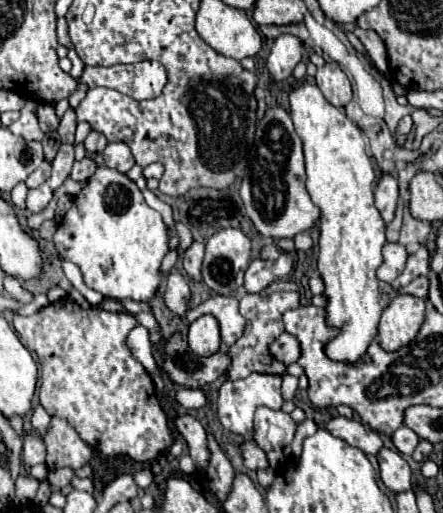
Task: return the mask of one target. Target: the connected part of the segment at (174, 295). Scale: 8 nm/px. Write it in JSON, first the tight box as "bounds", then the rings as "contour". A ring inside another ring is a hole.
{"bounds":[163,273,189,319],"contour":[[[179,273],[167,275],[163,299],[165,299],[165,305],[175,315],[179,315],[183,319],[185,313],[187,313],[187,309],[189,309],[189,305],[187,305],[189,303],[189,285],[187,285],[187,279],[181,277]]]}

